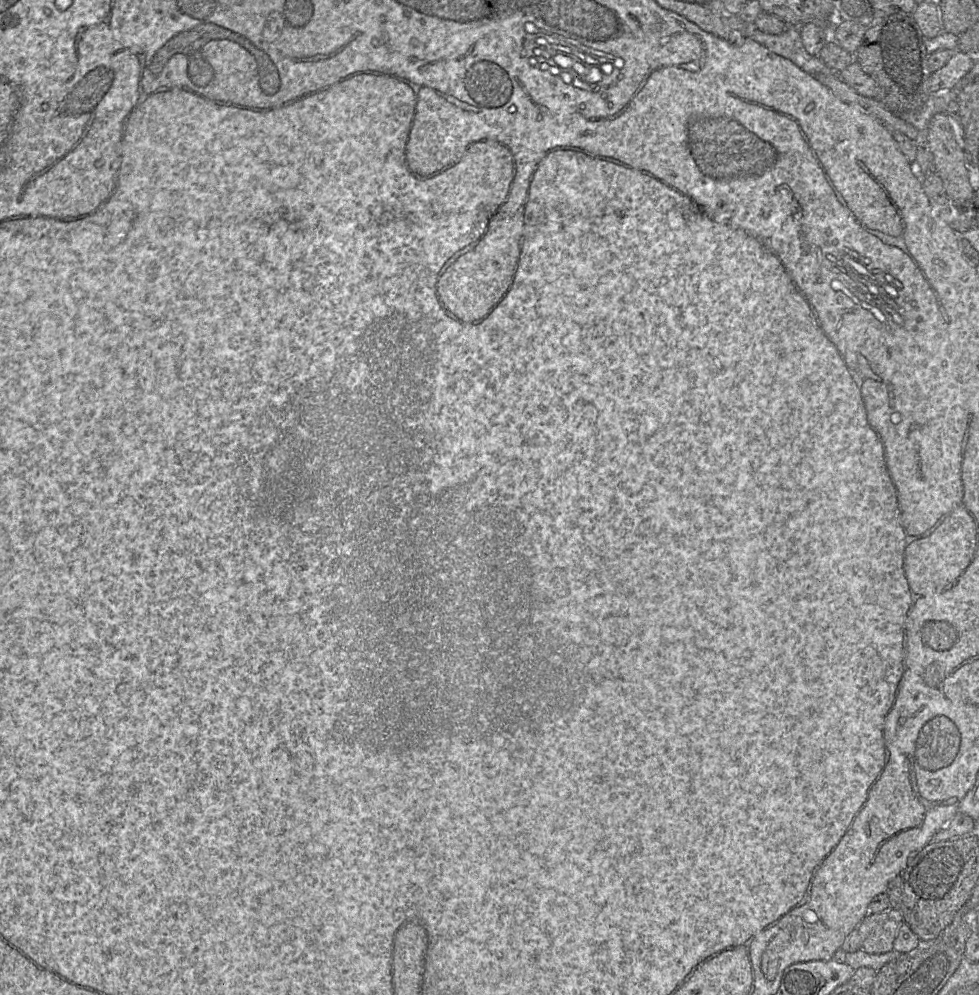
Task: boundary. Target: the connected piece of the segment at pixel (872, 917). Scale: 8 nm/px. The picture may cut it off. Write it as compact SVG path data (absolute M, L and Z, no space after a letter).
M899 907L868 915L858 925L861 937L861 950L868 954L881 954L893 950L894 940L904 922Z

